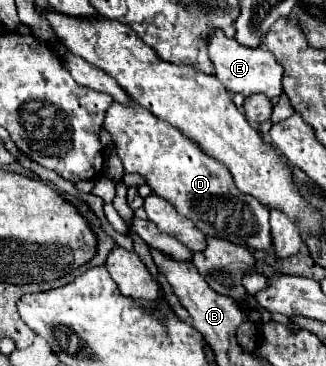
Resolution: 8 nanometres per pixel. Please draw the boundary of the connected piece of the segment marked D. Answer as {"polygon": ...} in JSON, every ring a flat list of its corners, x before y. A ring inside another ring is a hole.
{"polygon":[[113,103,105,115,103,127,111,133,125,171,141,175,153,193,167,199,181,215,195,221,199,231,249,249,273,247,269,207,261,205,251,195,245,199,245,193,235,187,229,169,201,151,201,147,177,127,157,119,137,103,133,103,133,107]]}

